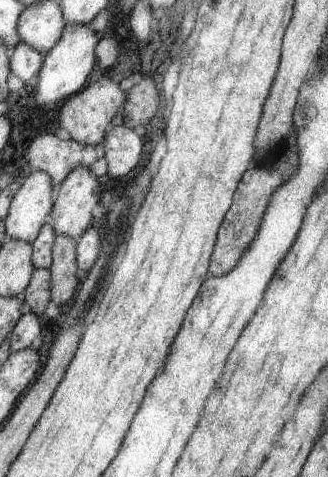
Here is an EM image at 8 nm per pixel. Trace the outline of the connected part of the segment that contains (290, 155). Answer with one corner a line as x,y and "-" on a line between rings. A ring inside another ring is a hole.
292,131
287,138
279,140
256,164
250,166
243,175
242,182
235,192
234,202
219,228
218,242
215,244
214,256
210,264
210,276
219,277
230,272
243,257
245,250
258,234
270,197
276,188
280,185
283,186
285,180
288,180
297,171
298,151
295,131

